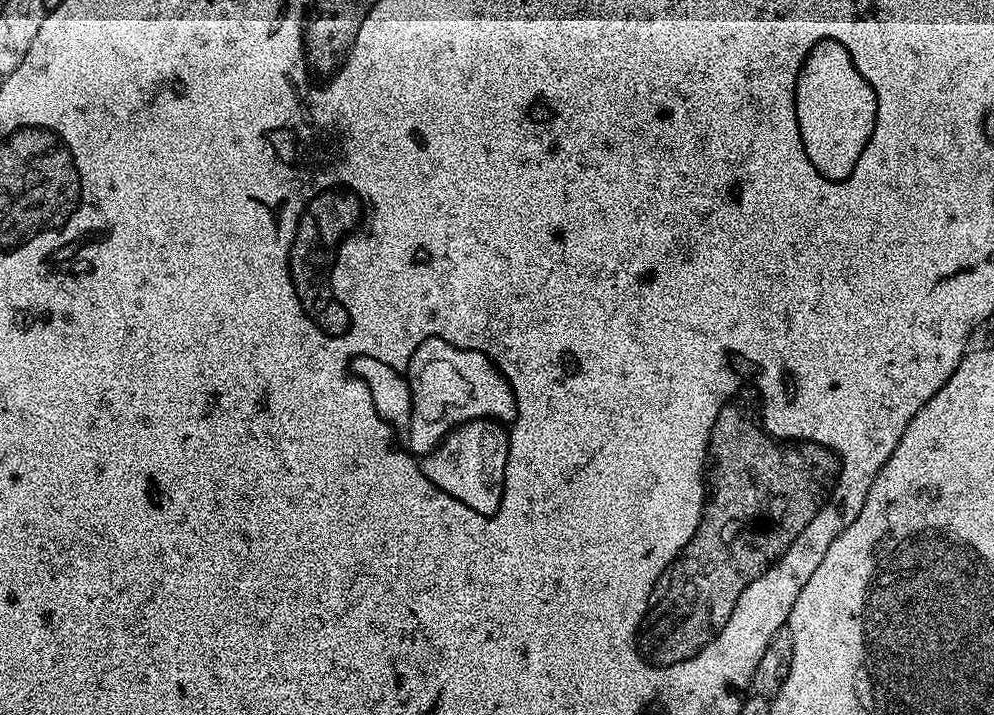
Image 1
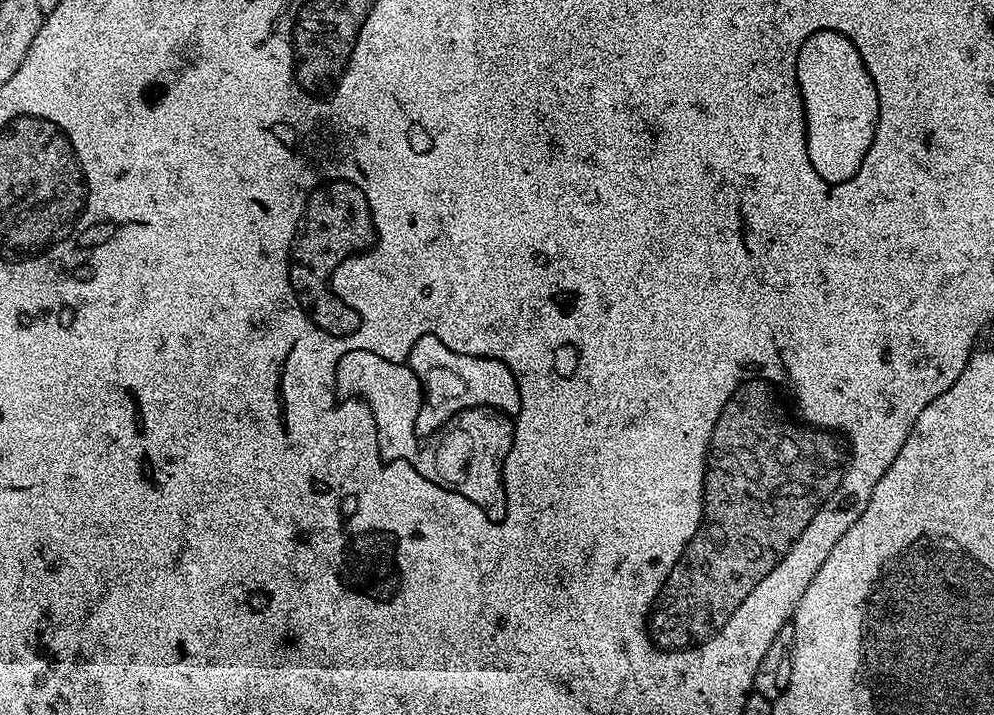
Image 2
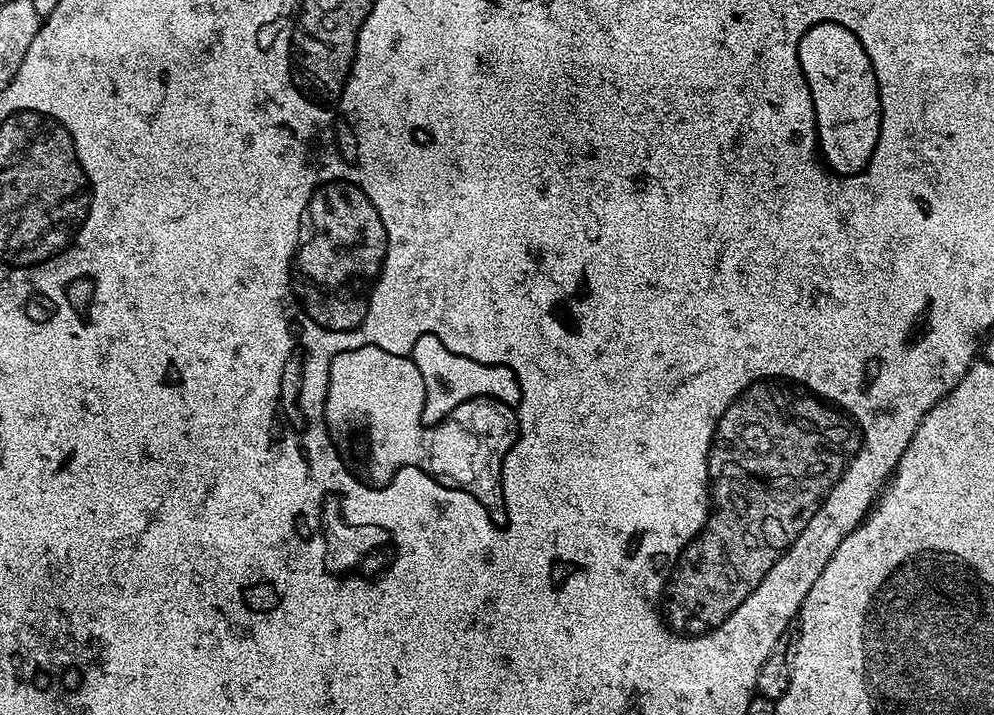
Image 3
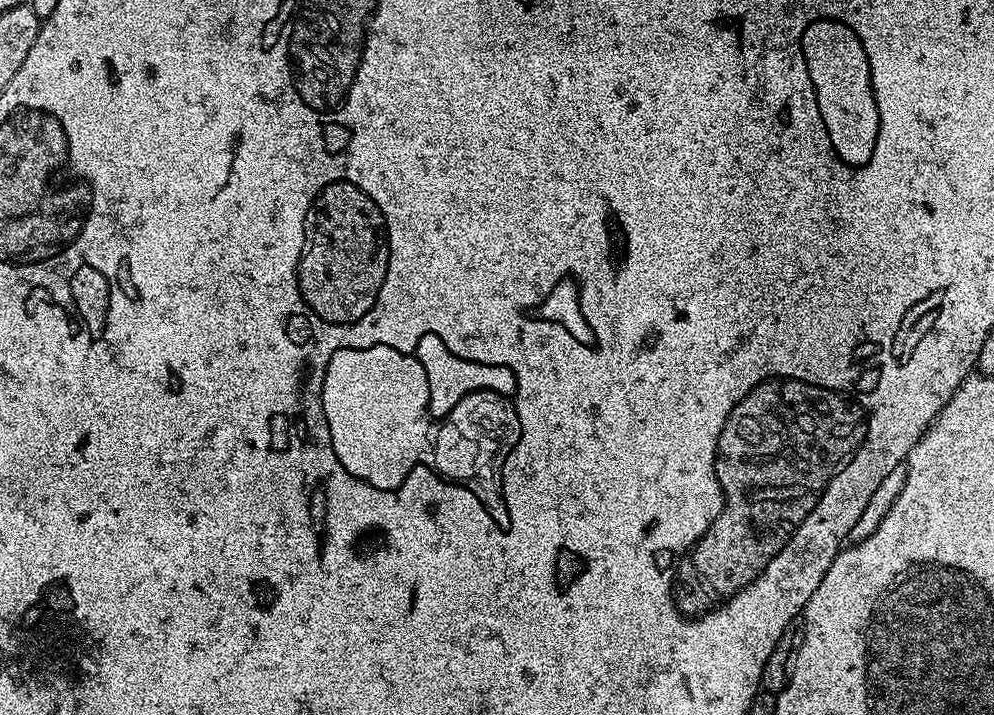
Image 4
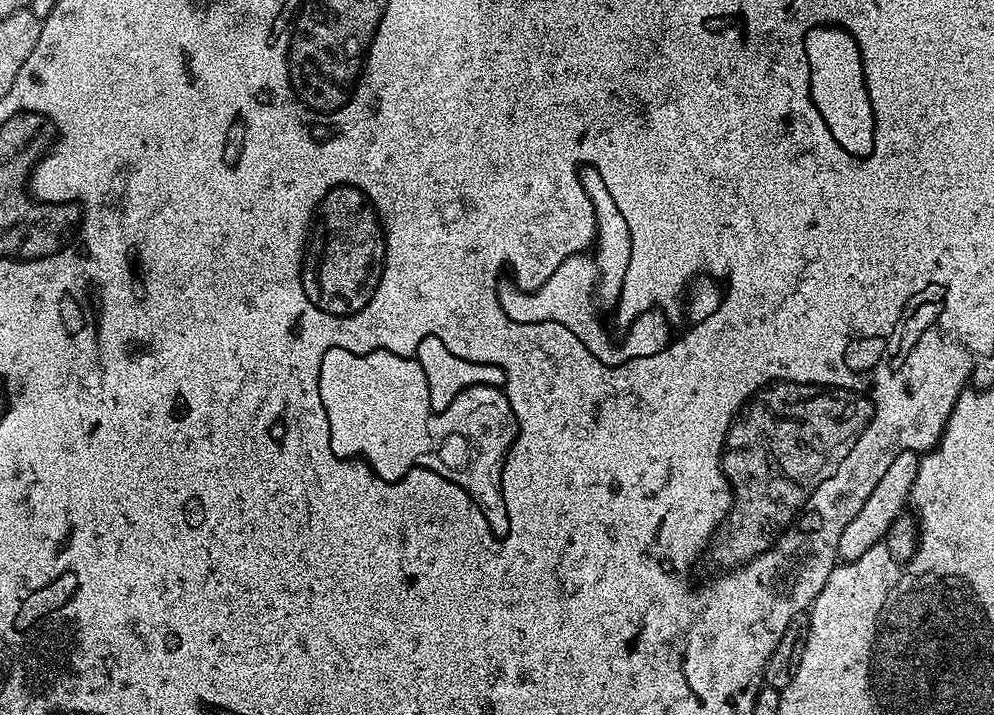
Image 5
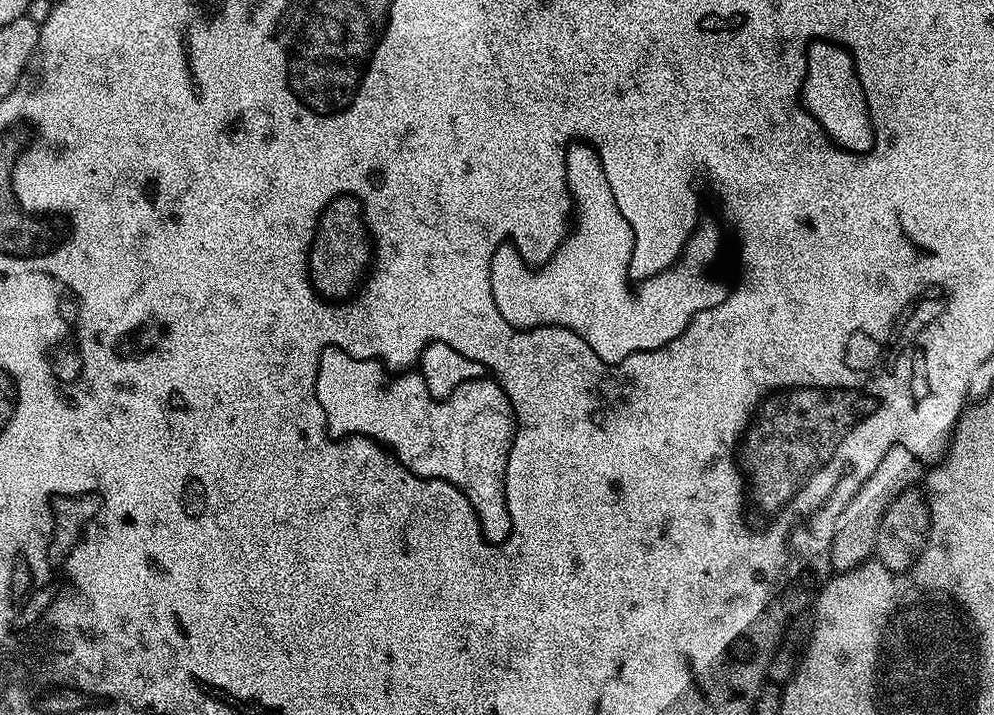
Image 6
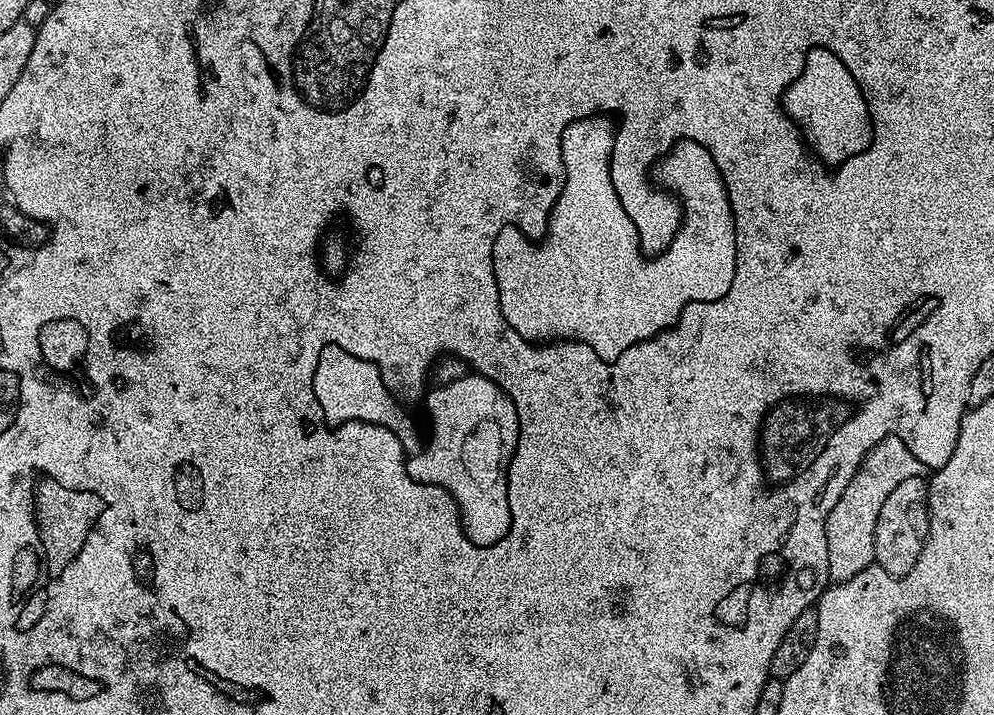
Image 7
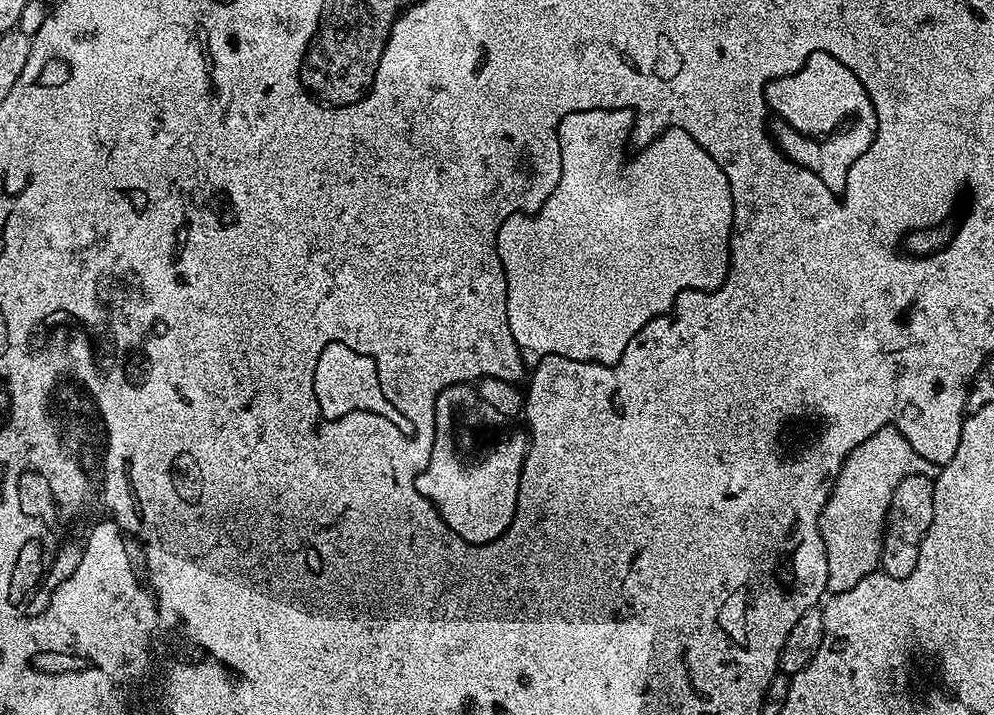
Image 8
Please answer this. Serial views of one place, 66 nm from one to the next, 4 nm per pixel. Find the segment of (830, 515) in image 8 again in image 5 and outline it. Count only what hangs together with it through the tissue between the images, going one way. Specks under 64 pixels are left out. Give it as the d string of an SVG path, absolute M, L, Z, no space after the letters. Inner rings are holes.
M903 452L898 454L898 458L894 458L894 462L890 462L890 470L882 474L878 486L874 486L870 498L866 498L862 510L858 510L858 514L854 514L850 522L846 522L846 530L842 530L842 538L838 538L838 557L843 563L849 564L862 558L866 550L870 550L885 539L892 524L905 511L903 510L904 504L906 508L909 503L919 465L920 456L915 452Z

